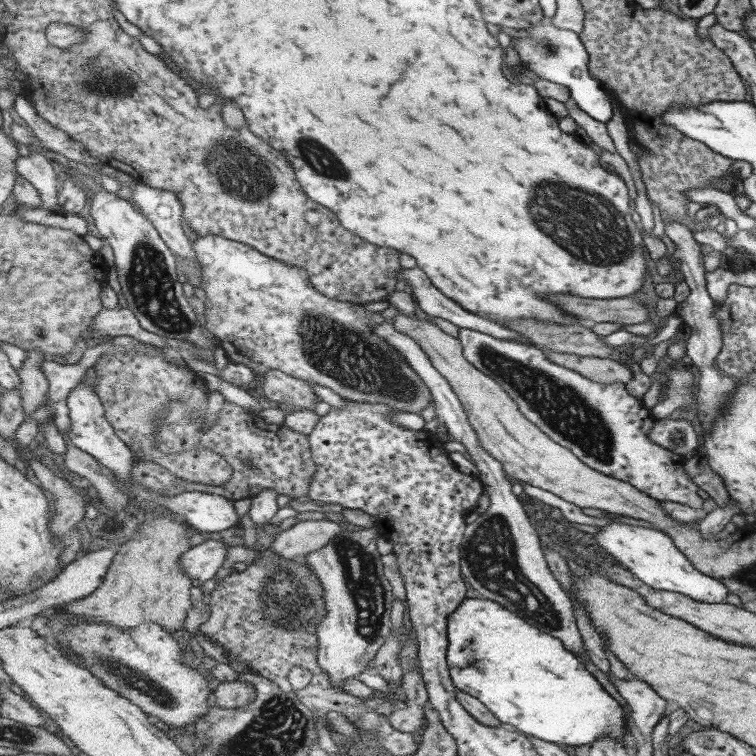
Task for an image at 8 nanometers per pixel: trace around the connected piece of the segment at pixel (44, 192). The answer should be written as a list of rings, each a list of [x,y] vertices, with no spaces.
[[[40,153],[22,156],[16,160],[18,174],[30,180],[40,192],[42,207],[55,210],[59,206],[59,178],[53,164]]]

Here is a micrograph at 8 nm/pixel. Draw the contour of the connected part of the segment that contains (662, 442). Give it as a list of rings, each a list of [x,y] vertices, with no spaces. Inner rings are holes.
[[[655,419],[648,434],[653,444],[666,448],[685,459],[696,454],[697,436],[693,426],[683,419]]]

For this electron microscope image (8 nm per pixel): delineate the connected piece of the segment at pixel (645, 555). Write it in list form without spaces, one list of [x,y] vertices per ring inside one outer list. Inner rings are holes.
[[[611,522],[606,526],[599,526],[593,538],[595,544],[605,554],[609,554],[610,558],[614,558],[616,562],[628,568],[633,576],[637,576],[651,588],[677,592],[707,604],[725,602],[724,598],[728,594],[727,587],[721,584],[720,580],[701,574],[673,544],[669,536],[660,530]]]

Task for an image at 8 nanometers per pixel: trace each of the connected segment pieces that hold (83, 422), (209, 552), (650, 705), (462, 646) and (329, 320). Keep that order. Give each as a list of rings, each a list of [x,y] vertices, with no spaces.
[[[83,379],[76,389],[69,395],[68,405],[73,421],[72,429],[68,433],[71,442],[81,450],[92,454],[101,464],[112,470],[120,482],[132,478],[134,472],[134,452],[117,436],[116,429],[109,422],[106,410],[100,396],[96,393],[96,385],[91,387]]]
[[[204,540],[184,552],[178,561],[194,586],[200,587],[207,580],[216,578],[216,574],[227,558],[229,547],[231,547],[230,543],[226,544],[222,540]]]
[[[605,674],[631,710],[631,725],[640,735],[649,735],[666,708],[666,701],[642,680],[629,677],[625,681]]]
[[[466,598],[449,615],[447,664],[455,687],[478,698],[499,718],[500,723],[511,725],[527,736],[561,746],[589,746],[605,737],[623,745],[621,737],[626,729],[623,712],[585,668],[585,663],[565,648],[560,638],[513,614],[497,601]]]
[[[217,234],[203,236],[203,238],[198,236],[194,242],[194,250],[197,254],[197,259],[201,264],[201,270],[203,270],[202,288],[208,296],[207,302],[205,302],[205,314],[203,315],[205,327],[213,336],[220,340],[219,346],[224,349],[229,362],[244,364],[255,372],[256,377],[253,387],[255,387],[259,393],[263,388],[266,372],[271,369],[277,369],[281,370],[281,372],[286,372],[295,378],[315,382],[330,388],[333,392],[345,399],[369,404],[391,405],[394,408],[394,412],[401,411],[419,414],[419,412],[421,412],[423,408],[427,408],[431,402],[435,404],[431,389],[425,384],[421,375],[417,374],[417,371],[407,362],[407,359],[395,349],[395,347],[391,347],[386,340],[383,340],[374,332],[374,328],[378,324],[387,320],[387,318],[381,316],[379,312],[369,312],[362,305],[329,298],[313,287],[313,282],[309,279],[309,272],[306,272],[304,268],[291,266],[280,260],[275,260],[251,246],[236,242],[235,240],[229,240],[228,238],[225,238],[225,236]]]

